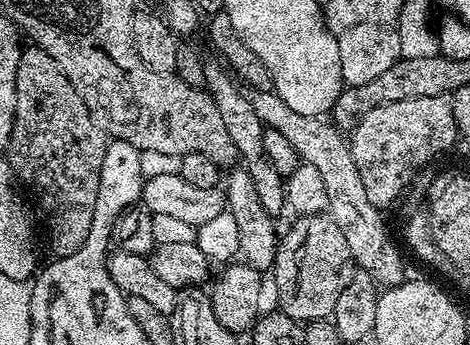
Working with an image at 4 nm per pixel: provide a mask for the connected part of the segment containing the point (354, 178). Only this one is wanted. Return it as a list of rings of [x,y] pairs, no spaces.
[[[272,91],[250,92],[249,102],[251,107],[255,107],[255,115],[259,115],[266,129],[280,131],[291,143],[291,147],[299,151],[302,162],[317,168],[319,175],[323,175],[323,184],[327,187],[328,216],[333,218],[339,231],[343,231],[343,236],[347,238],[347,247],[351,247],[356,268],[368,273],[381,287],[400,285],[406,280],[401,249],[393,242],[381,218],[384,217],[382,210],[377,209],[367,199],[367,191],[363,191],[363,179],[359,179],[359,167],[355,167],[346,134],[324,116],[303,115],[287,107],[287,103],[283,103],[283,99]]]

